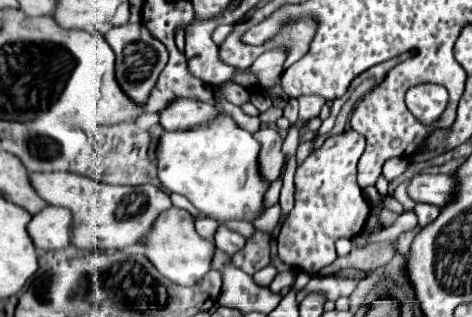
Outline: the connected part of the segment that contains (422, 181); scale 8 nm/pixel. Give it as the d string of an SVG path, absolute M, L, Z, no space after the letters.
M416 174L408 182L408 196L414 202L444 206L454 196L456 182L448 174Z

